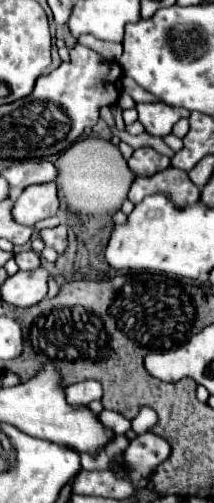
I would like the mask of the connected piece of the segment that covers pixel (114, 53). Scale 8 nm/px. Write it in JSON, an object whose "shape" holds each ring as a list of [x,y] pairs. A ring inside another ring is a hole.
{"shape":[[[85,34],[78,38],[78,42],[93,49],[105,59],[118,61],[123,52],[121,43],[106,42],[96,39],[94,36]]]}

